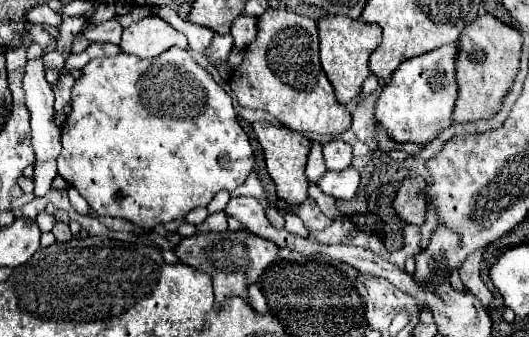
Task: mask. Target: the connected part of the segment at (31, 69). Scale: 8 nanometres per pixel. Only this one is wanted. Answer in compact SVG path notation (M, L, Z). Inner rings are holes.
M42 58L38 60L30 60L26 64L26 74L24 74L24 92L26 92L26 104L28 110L32 114L32 146L34 146L34 154L36 154L36 162L34 162L34 196L42 198L48 194L48 190L52 188L52 180L58 176L56 172L56 158L60 154L60 128L54 124L54 94L50 84L44 78L44 66L42 66Z

